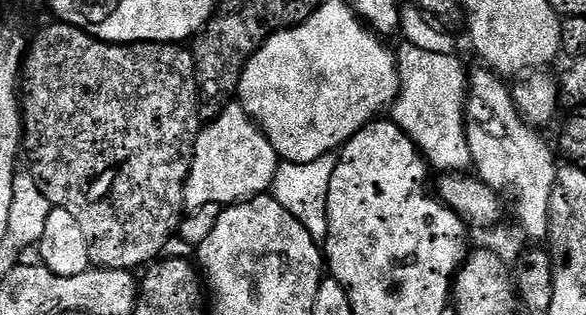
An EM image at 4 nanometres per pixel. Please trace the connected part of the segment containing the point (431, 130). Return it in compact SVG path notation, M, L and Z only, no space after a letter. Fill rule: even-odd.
M406 42L397 48L399 90L389 108L390 119L414 142L423 159L440 173L466 173L472 167L467 141L465 101L469 78L458 55L432 54Z

